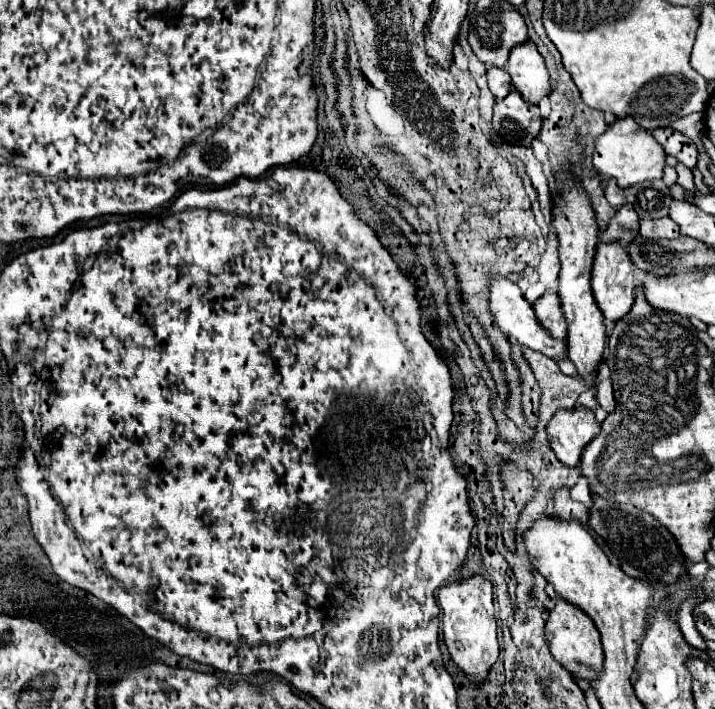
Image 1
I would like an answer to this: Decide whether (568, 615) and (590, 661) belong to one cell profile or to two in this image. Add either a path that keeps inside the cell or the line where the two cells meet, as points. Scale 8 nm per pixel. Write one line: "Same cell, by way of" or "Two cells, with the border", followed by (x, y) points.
Same cell, by way of (573, 631)

